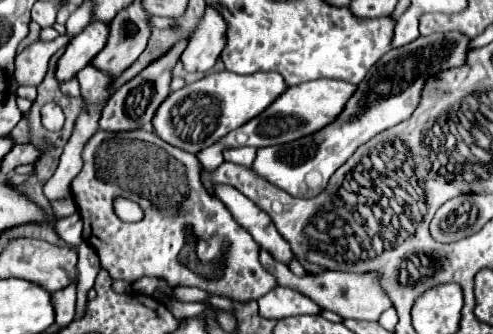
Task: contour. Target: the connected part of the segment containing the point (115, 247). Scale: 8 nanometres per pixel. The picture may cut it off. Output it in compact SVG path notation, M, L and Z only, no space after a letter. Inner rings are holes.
M97 130L83 150L83 160L83 170L73 180L71 192L85 222L83 238L95 248L101 266L107 268L113 280L125 280L133 284L143 276L157 276L171 286L197 286L201 290L207 290L209 294L235 298L239 302L257 300L277 286L275 276L271 276L259 264L259 244L253 240L253 236L235 222L235 218L219 198L207 194L207 190L203 188L199 174L201 164L195 154L175 148L147 130ZM115 196L127 196L141 204L145 212L143 220L135 224L121 222L111 208Z

